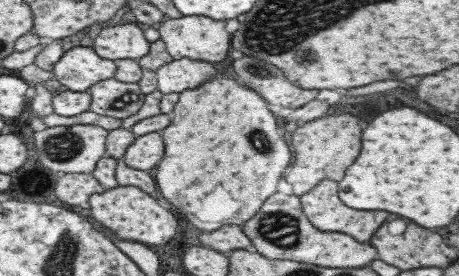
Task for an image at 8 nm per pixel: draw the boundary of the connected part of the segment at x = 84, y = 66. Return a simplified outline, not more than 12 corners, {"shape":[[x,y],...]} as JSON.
{"shape":[[80,45],[65,51],[53,77],[70,91],[112,78],[114,61]]}

